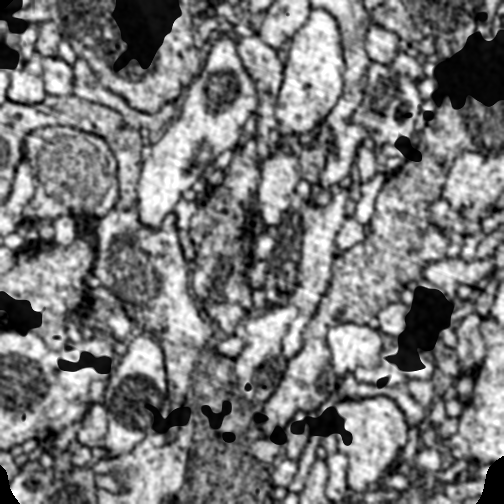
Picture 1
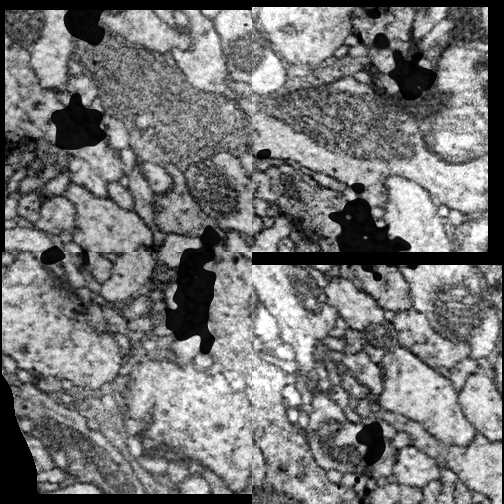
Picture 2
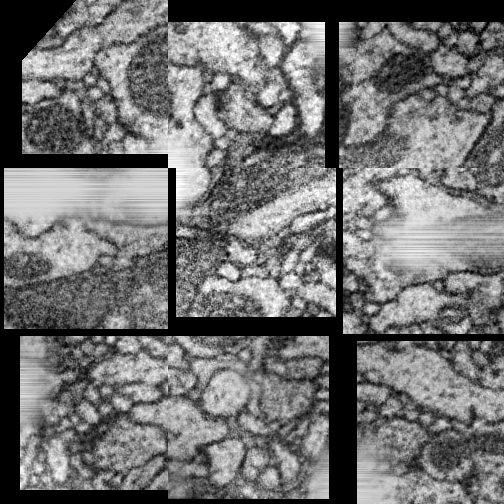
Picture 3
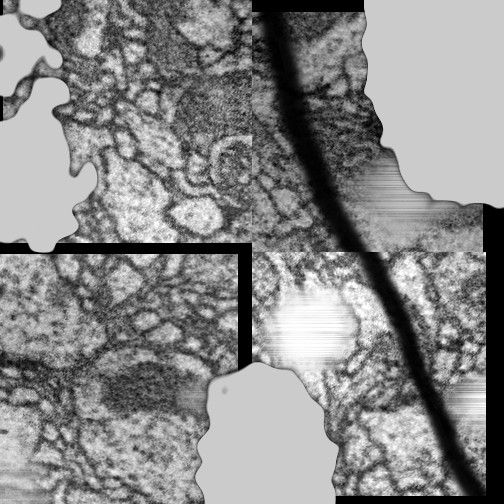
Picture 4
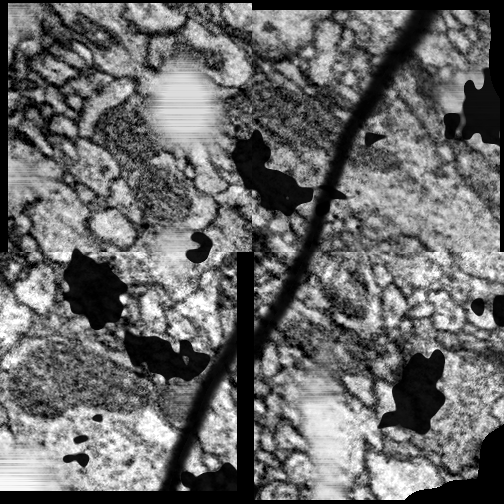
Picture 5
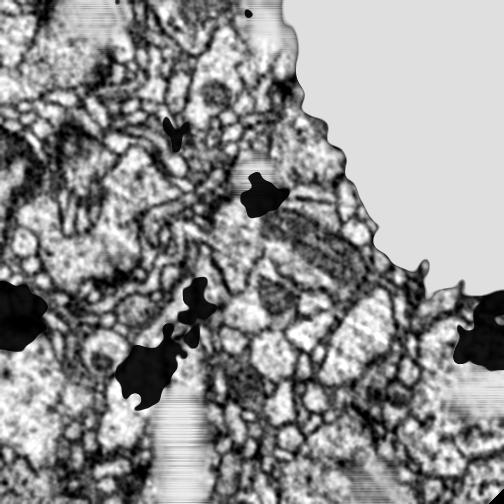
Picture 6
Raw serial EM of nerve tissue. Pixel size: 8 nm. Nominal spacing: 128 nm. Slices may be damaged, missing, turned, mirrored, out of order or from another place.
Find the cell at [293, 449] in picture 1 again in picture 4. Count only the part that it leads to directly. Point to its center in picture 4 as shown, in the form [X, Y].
[197, 170]

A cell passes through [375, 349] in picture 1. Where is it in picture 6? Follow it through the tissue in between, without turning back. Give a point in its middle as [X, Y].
[305, 333]

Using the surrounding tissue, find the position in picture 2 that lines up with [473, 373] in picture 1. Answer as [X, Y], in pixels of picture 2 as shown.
[80, 322]

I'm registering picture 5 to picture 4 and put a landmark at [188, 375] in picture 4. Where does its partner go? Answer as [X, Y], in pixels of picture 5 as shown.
[105, 362]

